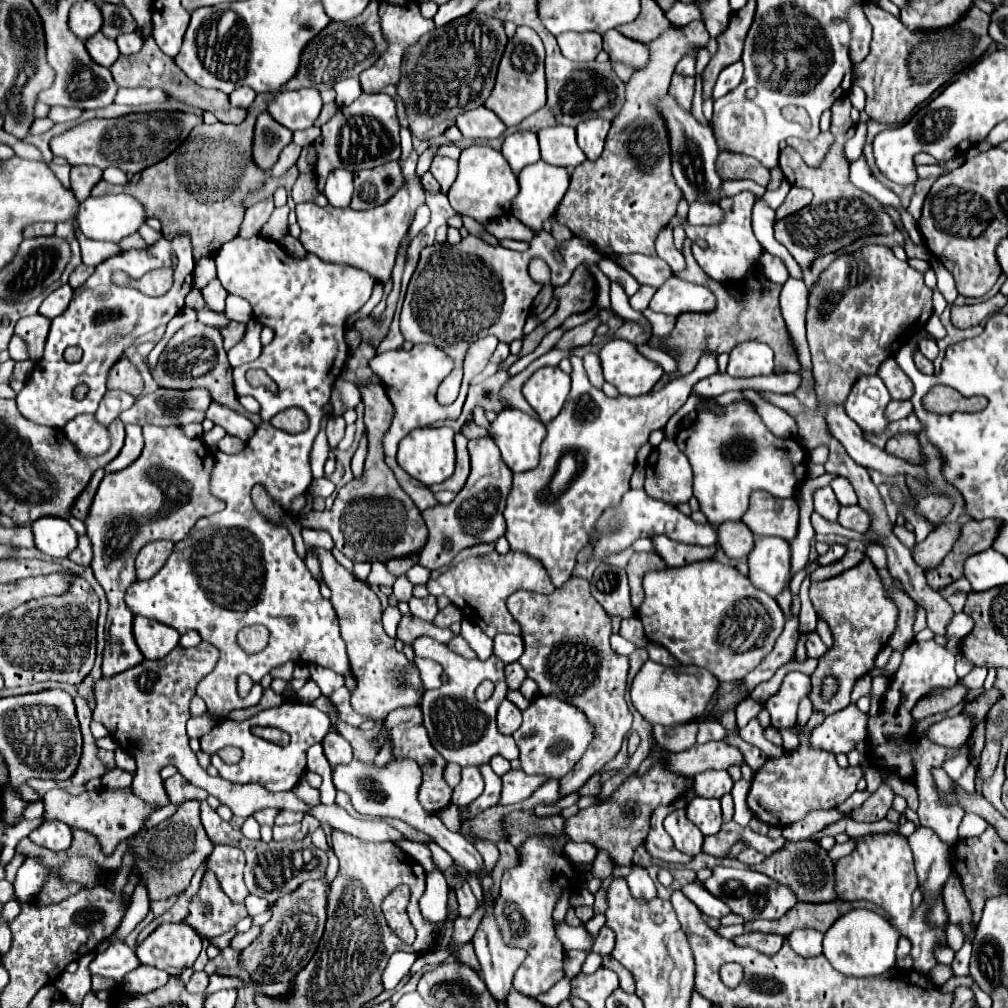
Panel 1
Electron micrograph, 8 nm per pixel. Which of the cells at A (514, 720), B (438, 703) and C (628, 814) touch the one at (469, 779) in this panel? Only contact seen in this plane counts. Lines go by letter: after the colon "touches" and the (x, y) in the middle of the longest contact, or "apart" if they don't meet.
A: apart
B: touches (469, 765)
C: apart

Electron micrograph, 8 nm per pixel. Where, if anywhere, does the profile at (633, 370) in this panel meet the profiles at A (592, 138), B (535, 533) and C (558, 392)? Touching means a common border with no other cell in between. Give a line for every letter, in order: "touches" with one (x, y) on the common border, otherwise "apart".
A: apart
B: touches (634, 396)
C: apart

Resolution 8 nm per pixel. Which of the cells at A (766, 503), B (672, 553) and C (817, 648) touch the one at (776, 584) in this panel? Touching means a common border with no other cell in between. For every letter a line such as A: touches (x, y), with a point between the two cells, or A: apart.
A: touches (773, 536)
B: apart
C: apart

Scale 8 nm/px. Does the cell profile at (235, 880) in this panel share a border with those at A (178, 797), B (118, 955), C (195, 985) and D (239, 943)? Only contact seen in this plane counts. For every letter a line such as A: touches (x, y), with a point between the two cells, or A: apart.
A: apart
B: apart
C: apart
D: apart

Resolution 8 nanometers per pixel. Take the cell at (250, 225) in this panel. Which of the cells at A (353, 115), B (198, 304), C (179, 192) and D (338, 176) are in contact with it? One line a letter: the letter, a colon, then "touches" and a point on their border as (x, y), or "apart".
A: apart
B: apart
C: touches (241, 221)
D: apart

